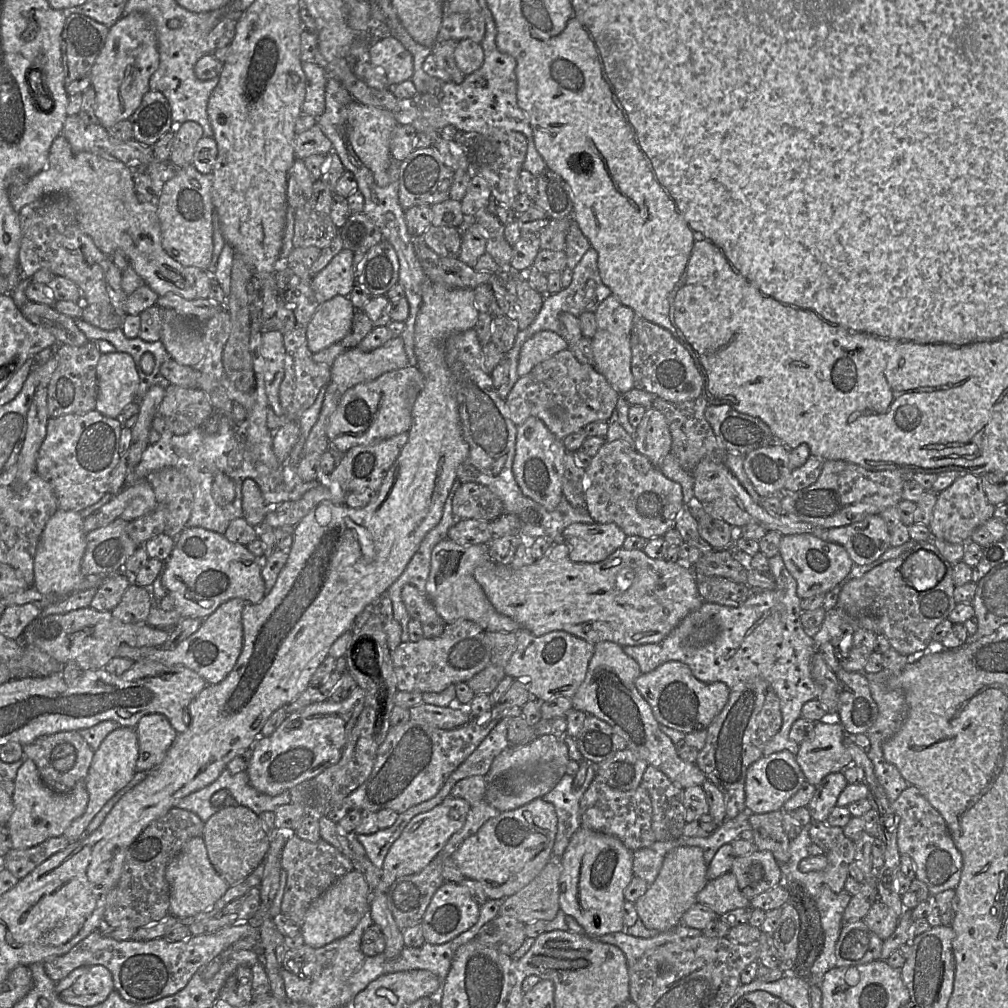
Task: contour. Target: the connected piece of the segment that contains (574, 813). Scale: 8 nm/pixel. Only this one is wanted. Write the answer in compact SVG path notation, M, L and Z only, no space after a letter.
M589 764L585 781L579 788L574 788L574 777L566 773L550 792L541 797L554 806L558 819L551 862L560 862L572 835L581 827L580 800L596 776L596 766Z

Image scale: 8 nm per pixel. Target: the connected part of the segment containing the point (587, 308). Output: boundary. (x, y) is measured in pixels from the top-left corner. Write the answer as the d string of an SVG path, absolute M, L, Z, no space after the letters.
M590 247L590 249L583 255L582 259L573 269L571 284L558 293L544 295L541 310L535 320L528 328L518 332L513 348L505 355L505 359L509 364L508 376L505 378L505 382L497 389L499 396L503 400L507 398L511 389L520 378L517 373L517 366L519 361L519 354L525 341L527 341L537 332L544 330L553 331L560 335L561 328L559 316L562 312L571 313L576 317L579 317L584 312L595 313L602 301L612 295L610 288L603 283L600 277L597 261L597 251Z

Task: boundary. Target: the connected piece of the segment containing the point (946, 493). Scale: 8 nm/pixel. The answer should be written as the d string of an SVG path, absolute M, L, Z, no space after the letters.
M962 474L948 488L937 493L937 502L929 525L932 537L950 543L966 543L977 527L993 518L995 507L987 499L981 477Z

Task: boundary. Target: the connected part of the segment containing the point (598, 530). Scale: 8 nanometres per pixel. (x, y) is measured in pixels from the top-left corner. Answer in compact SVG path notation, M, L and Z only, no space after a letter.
M573 523L563 531L564 543L569 547L569 558L576 563L598 563L622 548L627 535L616 524Z

